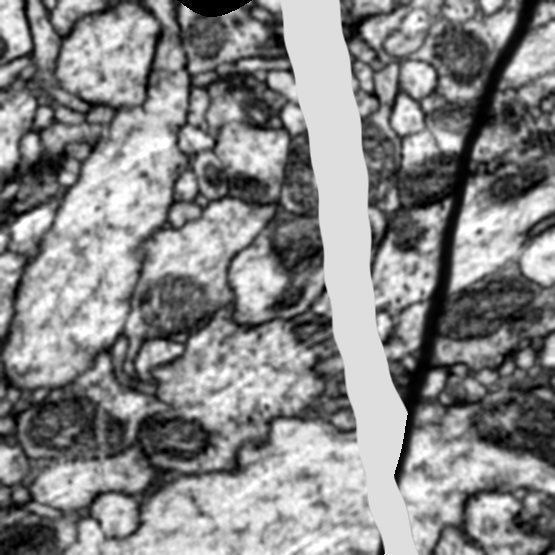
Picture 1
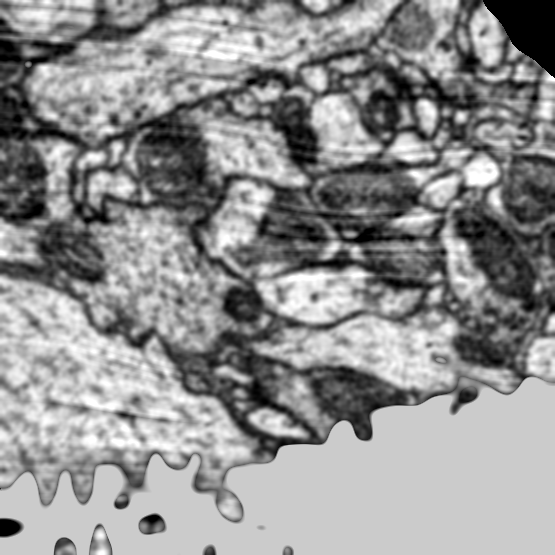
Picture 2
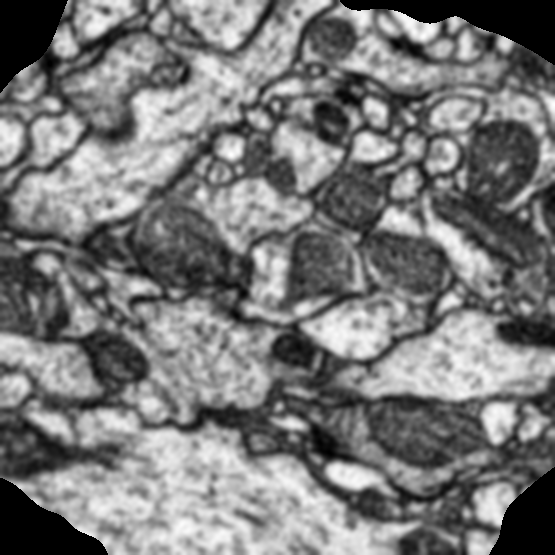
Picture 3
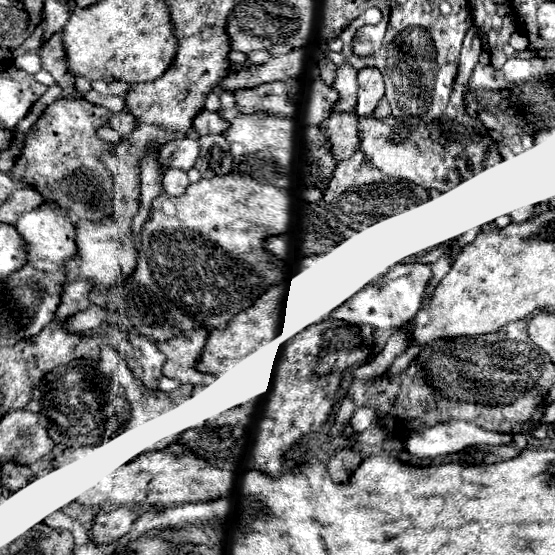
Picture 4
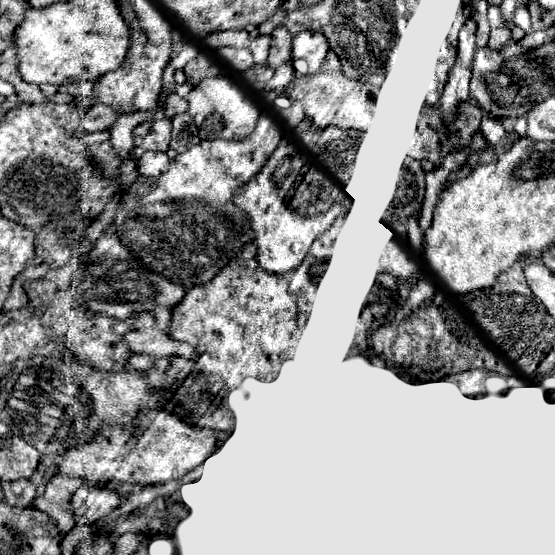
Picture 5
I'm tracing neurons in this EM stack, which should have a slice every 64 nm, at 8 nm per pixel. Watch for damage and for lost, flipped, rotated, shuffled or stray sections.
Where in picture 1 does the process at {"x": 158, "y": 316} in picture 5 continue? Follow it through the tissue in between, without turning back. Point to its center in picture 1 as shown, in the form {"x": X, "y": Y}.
{"x": 154, "y": 352}

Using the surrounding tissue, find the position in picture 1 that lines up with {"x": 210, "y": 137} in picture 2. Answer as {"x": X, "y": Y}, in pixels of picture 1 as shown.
{"x": 189, "y": 259}

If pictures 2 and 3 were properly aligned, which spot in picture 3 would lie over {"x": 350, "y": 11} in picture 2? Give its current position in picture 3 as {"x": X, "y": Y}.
{"x": 264, "y": 35}

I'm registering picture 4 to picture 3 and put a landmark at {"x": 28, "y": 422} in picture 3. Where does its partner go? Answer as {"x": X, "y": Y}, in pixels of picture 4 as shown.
{"x": 153, "y": 533}

